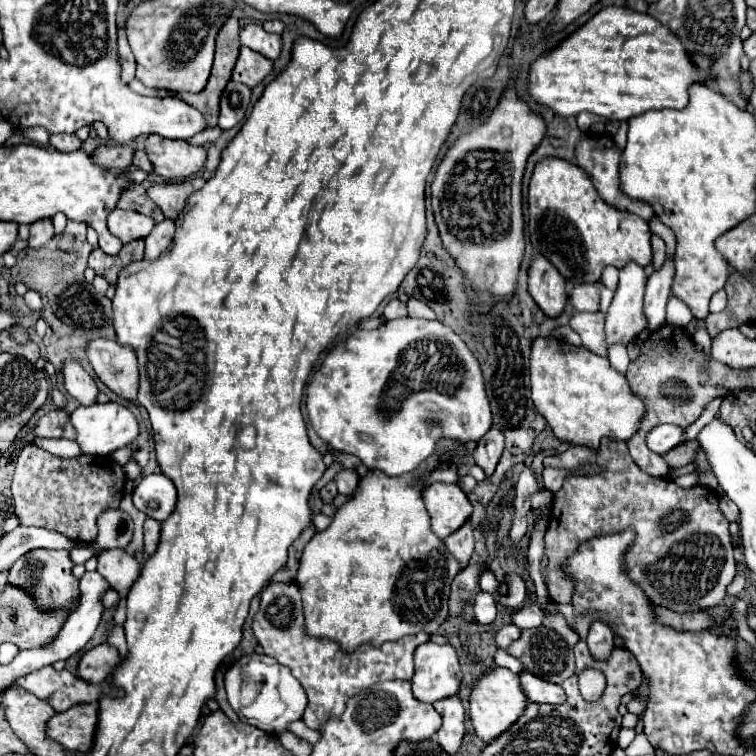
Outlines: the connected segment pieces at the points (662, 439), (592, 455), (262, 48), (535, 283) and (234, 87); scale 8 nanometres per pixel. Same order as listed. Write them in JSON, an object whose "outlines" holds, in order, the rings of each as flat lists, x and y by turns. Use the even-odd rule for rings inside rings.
{"outlines":[[[661,424,655,426,649,434,647,434,647,446,649,450,653,450,655,454,665,454,669,452,673,446,683,442,683,428,673,426,673,424]],[[603,438,597,450,589,450,587,446,571,446,563,454,547,456,543,466,549,468,563,468,571,474,565,478,559,492,553,496,553,506,549,512,549,528,545,534,545,556,547,556,547,582,549,582,549,596,557,604,571,604,573,596,573,580,569,578,565,566,567,558,577,552,581,542,587,542,595,536,617,534,625,528,635,530,635,540,625,552,623,568,627,576,639,584,639,588,651,598,653,604,661,604,675,612,697,612,717,606,725,598,725,588,735,578,735,558,733,546,729,540,729,522,721,514,717,506,717,494,711,492,707,486,693,486,681,488,671,478,653,478,639,470,639,466,631,460,627,444,621,440],[583,466,597,466,599,472,593,476,577,476,575,470]],[[245,24,239,32,239,40,243,46,247,46,271,60,275,60,281,52,281,36,265,32,261,24]],[[541,254,529,266,529,294,537,306,551,318,559,316,567,302,567,282,557,274,557,268]],[[229,80,221,94,221,110,219,110,219,128,227,130,239,124,245,118,245,110,249,106,251,90,241,84]]]}

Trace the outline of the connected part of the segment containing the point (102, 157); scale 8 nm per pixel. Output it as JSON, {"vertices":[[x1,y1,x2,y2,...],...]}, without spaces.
{"vertices":[[101,144,91,152,91,158,103,170,121,172,131,166,133,146,129,146,129,144]]}

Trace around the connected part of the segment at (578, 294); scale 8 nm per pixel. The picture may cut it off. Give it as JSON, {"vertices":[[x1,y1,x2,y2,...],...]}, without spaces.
{"vertices":[[587,282,585,286,573,286,569,292,569,304,577,312,597,312,599,310,599,294,603,282]]}

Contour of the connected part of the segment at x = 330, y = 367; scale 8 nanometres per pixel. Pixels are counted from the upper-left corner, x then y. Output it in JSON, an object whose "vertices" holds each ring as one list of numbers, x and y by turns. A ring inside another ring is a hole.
{"vertices":[[409,316,407,318,397,318,397,320,387,320,377,330,355,330,345,342,337,344,327,354,325,362,321,364,321,370,311,378,311,382,307,386,307,410,309,410,309,420,311,420,313,428,315,428,315,432,325,442,329,442,331,448,341,450,341,452,355,454,369,470,381,470,387,476,401,476,401,474,413,472,431,454,435,454,439,442,445,440,445,438,455,440,459,444,477,442,491,428,491,408,489,408,489,400,487,400,487,394,485,394,485,380,483,380,483,374,481,374,481,366,479,366,477,358,473,356,473,352,467,348,467,344,461,340,461,336,455,334,443,322,439,322,439,320,423,320,423,318,409,318],[431,342,435,342,437,346,441,346,441,350,437,352,439,356,427,356,427,346]]}

